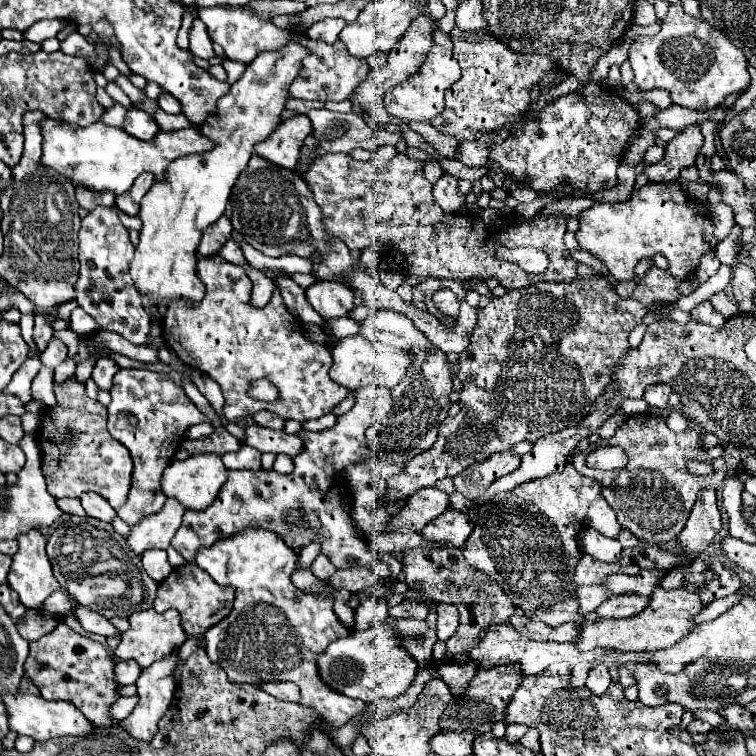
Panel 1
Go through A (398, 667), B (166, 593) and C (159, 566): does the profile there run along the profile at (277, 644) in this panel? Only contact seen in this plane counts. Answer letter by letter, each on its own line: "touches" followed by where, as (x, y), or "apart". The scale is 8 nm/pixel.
A: touches (325, 683)
B: touches (218, 585)
C: apart

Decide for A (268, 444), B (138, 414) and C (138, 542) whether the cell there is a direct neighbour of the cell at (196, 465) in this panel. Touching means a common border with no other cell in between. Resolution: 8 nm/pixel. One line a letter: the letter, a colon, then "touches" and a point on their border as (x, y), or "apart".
A: apart
B: touches (161, 477)
C: touches (178, 501)

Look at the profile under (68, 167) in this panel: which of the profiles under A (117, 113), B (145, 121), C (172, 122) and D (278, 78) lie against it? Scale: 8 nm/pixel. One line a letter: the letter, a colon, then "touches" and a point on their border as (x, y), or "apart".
A: touches (110, 125)
B: touches (137, 137)
C: touches (176, 129)
D: touches (191, 154)

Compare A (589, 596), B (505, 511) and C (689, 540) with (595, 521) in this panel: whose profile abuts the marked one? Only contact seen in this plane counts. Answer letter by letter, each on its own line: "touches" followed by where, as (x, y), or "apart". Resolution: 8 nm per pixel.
A: apart
B: touches (588, 508)
C: apart

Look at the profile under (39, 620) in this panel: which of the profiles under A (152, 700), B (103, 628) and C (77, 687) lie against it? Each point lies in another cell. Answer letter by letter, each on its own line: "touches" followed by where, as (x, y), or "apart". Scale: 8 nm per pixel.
A: apart
B: apart
C: touches (46, 633)

